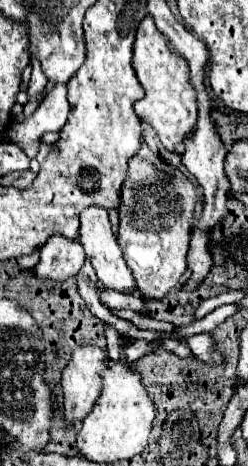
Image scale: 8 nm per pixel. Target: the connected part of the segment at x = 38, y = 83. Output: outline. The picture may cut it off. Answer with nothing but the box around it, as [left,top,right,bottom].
[27,59,47,101]

